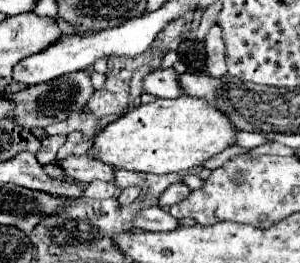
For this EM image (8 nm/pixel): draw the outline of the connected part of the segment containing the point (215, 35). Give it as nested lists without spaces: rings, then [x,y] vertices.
[[[215,24],[209,30],[207,40],[205,40],[205,50],[207,50],[207,66],[205,66],[205,72],[209,76],[215,76],[215,78],[225,76],[227,74],[227,68],[225,68],[225,42],[221,38],[219,24]]]

